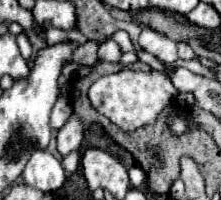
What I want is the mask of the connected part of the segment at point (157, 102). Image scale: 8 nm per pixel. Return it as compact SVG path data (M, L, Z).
M125 68L125 70L119 70L115 74L101 76L89 88L91 104L103 116L107 116L113 124L117 124L123 132L135 132L137 128L153 124L159 118L161 110L175 100L175 96L177 96L175 86L159 70L143 72L143 70L129 70L129 68Z

